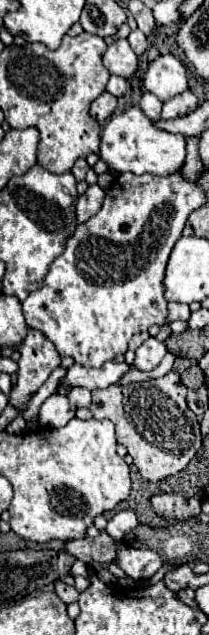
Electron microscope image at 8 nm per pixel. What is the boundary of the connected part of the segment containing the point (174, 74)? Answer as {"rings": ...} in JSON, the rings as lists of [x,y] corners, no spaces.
{"rings":[[[171,54],[153,60],[145,72],[145,88],[161,102],[167,102],[175,94],[187,90],[187,72],[183,62]]]}

